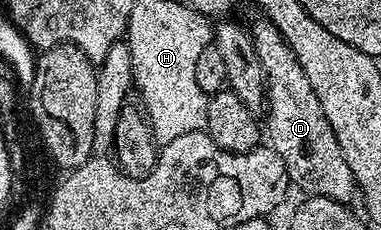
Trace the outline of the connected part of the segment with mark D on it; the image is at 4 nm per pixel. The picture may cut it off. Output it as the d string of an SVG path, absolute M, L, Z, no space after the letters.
M259 17L255 24L250 24L251 40L257 49L257 57L261 57L261 65L267 74L267 102L265 107L265 131L271 134L269 145L285 161L288 180L295 183L301 190L307 191L308 196L320 195L329 197L338 203L350 204L351 198L356 198L357 188L353 169L345 161L345 153L341 153L341 145L337 145L337 133L333 133L333 125L325 118L321 109L321 101L317 101L317 93L309 85L309 77L305 77L305 69L297 61L293 49L285 42L283 35L265 17Z

